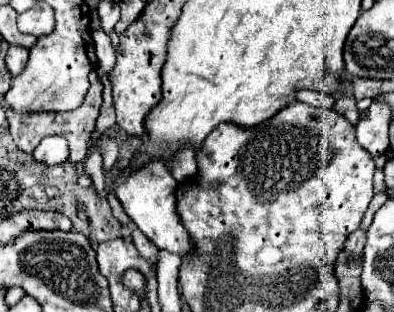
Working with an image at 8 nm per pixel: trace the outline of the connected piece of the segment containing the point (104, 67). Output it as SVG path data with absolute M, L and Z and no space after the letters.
M93 28L93 30L91 30L91 38L93 38L95 52L97 52L97 60L99 60L97 72L109 74L109 72L113 70L113 62L115 62L113 44L111 44L109 36L103 32L103 28Z

